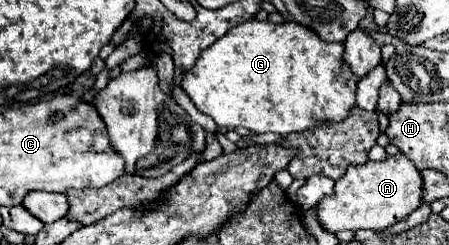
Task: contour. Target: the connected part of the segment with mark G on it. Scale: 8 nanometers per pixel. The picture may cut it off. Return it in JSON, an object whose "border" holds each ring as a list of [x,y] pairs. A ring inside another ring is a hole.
{"border":[[[244,21],[242,25],[232,27],[224,37],[220,37],[212,47],[204,49],[196,61],[196,65],[192,69],[188,69],[182,77],[180,87],[186,91],[186,95],[190,97],[190,101],[196,105],[198,111],[210,115],[218,127],[222,129],[234,129],[234,127],[246,127],[248,131],[260,135],[260,133],[280,133],[280,135],[288,135],[294,131],[306,131],[308,127],[316,127],[316,123],[320,121],[344,121],[350,113],[350,109],[354,107],[354,95],[356,95],[356,75],[350,71],[350,67],[344,63],[342,59],[342,43],[322,43],[320,37],[316,37],[316,33],[312,33],[308,27],[300,27],[298,23],[270,23],[270,21]]]}

